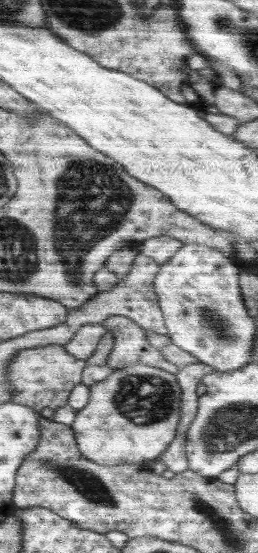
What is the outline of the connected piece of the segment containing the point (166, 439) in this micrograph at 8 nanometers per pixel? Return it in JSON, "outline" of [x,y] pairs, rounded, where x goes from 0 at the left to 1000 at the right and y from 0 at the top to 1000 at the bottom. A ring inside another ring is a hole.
{"outline":[[[500,656],[345,703],[337,732],[298,743],[271,769],[329,828],[384,841],[593,839],[671,797],[702,758],[705,718],[678,676],[554,656]]]}

